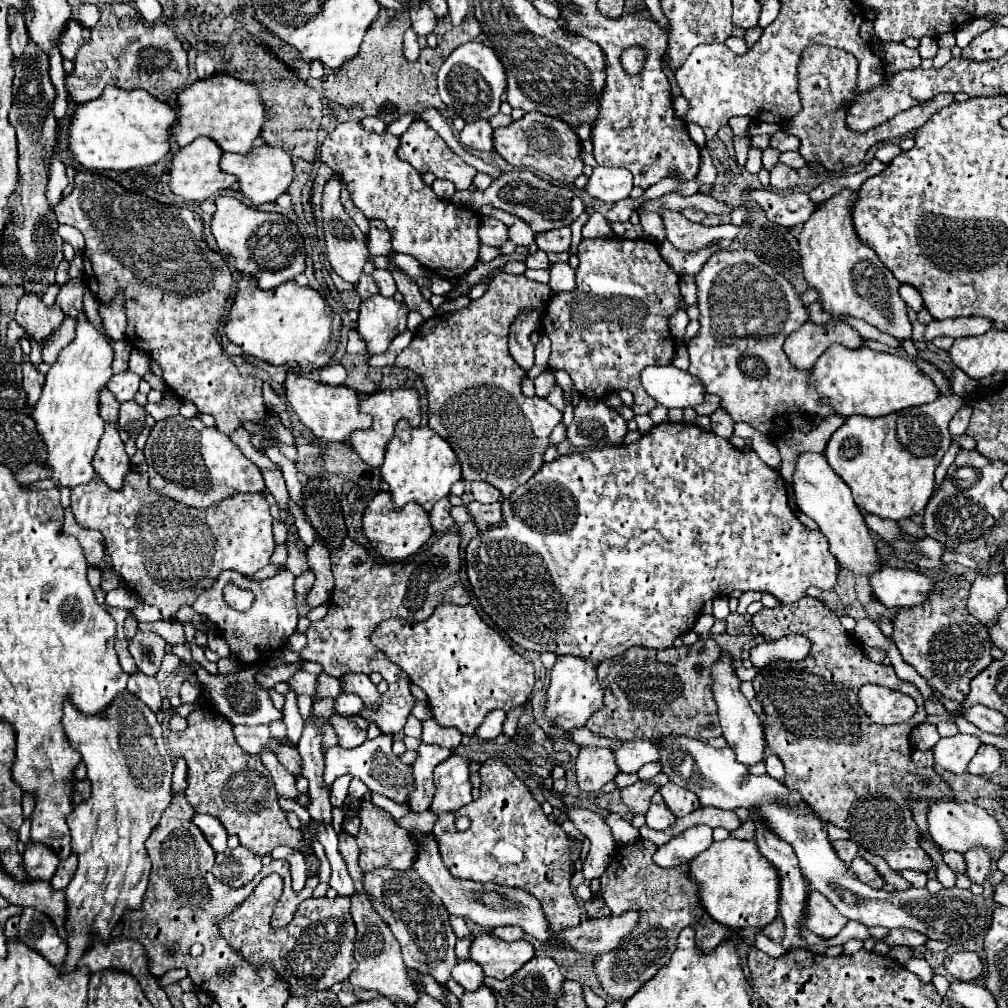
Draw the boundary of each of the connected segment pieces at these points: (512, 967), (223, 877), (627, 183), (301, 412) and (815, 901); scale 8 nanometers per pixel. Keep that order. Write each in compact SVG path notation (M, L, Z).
M479 934L471 944L471 958L483 968L485 976L503 980L519 970L535 956L533 944L527 940L503 942L491 934Z
M237 846L235 850L225 850L217 854L213 876L231 888L241 888L249 884L255 874L261 870L261 856L251 854L245 846Z
M599 166L593 170L585 190L601 202L615 204L623 198L629 198L631 190L633 190L633 178L631 178L631 172L625 168Z
M291 370L285 380L285 392L287 392L287 402L293 406L299 420L309 430L313 430L313 434L317 438L331 440L331 442L345 442L345 440L349 440L351 432L369 428L373 422L373 418L369 414L363 414L359 410L359 394L353 388L315 382L311 378L305 378L303 374Z
M809 892L807 900L807 918L805 918L805 928L815 932L817 936L831 938L837 936L843 926L847 924L847 918L839 914L839 910L819 892Z

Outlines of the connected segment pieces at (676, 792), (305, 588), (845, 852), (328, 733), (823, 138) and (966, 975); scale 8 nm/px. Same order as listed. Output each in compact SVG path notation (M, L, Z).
M667 782L665 786L661 786L659 792L663 794L663 800L667 802L667 806L675 816L687 816L691 814L691 810L697 810L701 806L697 794L689 792L687 788L675 786L673 782Z
M309 568L307 572L303 572L303 574L295 580L295 592L301 594L301 596L305 596L305 594L309 592L309 588L313 586L313 580L315 580L315 576L311 574L311 568Z
M833 840L833 846L839 858L845 862L851 862L857 856L857 844L853 840Z
M329 724L321 728L321 734L323 734L323 742L321 742L321 748L323 748L323 750L327 750L327 748L331 748L331 746L337 746L337 744L339 744L335 730L333 730Z
M809 46L803 52L799 64L799 94L803 100L803 108L799 114L795 114L791 120L783 124L783 130L801 140L799 152L807 160L807 164L823 164L829 172L841 172L849 166L857 166L863 162L867 150L873 144L909 136L913 130L921 128L935 112L955 102L953 94L937 94L931 102L925 102L923 106L917 104L911 110L903 110L891 120L883 122L881 126L875 126L865 134L857 134L845 124L847 104L856 88L857 71L858 61L845 50L827 46Z
M955 952L945 958L943 966L961 982L973 982L983 974L983 962L977 952Z

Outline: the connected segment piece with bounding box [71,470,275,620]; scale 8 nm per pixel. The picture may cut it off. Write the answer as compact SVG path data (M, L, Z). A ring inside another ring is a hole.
M131 470L125 476L121 492L111 490L99 476L91 484L75 486L71 490L71 508L81 526L95 528L103 534L105 548L113 558L113 568L125 578L127 588L139 594L145 604L157 604L163 620L173 618L179 606L193 604L203 588L209 588L215 582L221 570L239 570L243 576L255 574L269 564L275 548L271 532L273 518L263 494L237 494L207 510L195 510L151 492L147 474Z

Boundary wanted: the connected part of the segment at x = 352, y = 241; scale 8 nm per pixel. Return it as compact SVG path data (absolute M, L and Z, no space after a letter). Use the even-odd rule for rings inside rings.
M333 176L323 192L323 228L325 228L325 242L327 242L327 256L329 262L345 282L357 286L359 278L363 276L363 266L367 262L367 242L363 232L355 226L355 222L347 216L343 206L339 204L339 194L341 194L341 182L337 176Z

